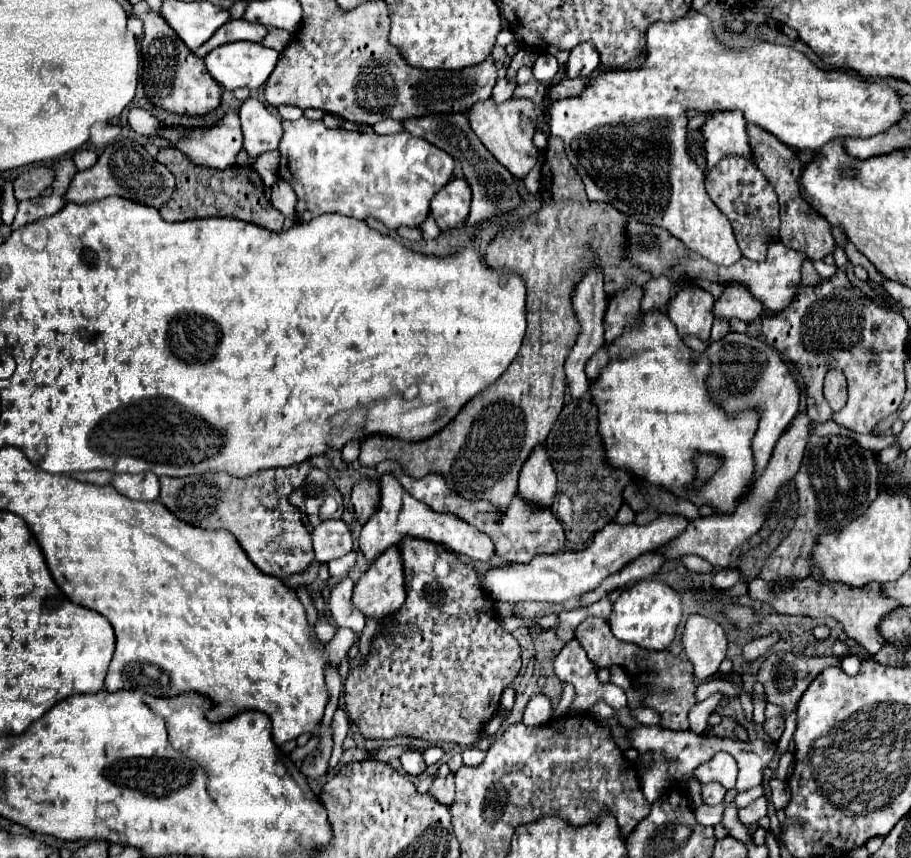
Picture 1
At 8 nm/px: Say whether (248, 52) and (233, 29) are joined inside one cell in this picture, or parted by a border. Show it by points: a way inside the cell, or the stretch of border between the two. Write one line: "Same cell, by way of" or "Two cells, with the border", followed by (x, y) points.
Two cells, with the border (204, 59), (212, 50), (215, 50), (218, 46), (229, 44), (230, 42), (250, 41), (255, 43), (262, 43)

